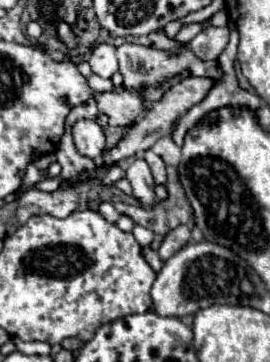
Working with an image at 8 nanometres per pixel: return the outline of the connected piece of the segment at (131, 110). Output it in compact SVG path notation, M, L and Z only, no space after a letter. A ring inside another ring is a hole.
M90 89L90 97L88 101L90 105L96 105L100 113L108 115L108 123L110 125L134 125L138 123L138 115L142 113L144 105L140 103L140 99L128 91L94 91Z

